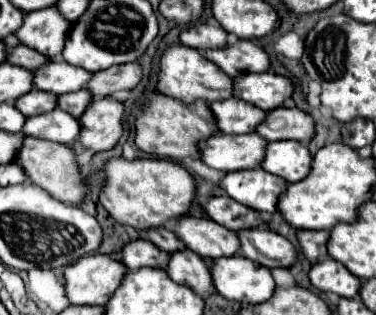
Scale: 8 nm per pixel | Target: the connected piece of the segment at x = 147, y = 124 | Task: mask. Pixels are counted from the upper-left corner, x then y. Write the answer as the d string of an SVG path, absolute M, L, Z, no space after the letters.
M155 93L143 113L137 117L135 143L143 153L157 155L181 163L183 159L199 159L199 143L209 139L213 133L219 133L215 117L205 101L195 101L193 105L183 105L181 101Z

